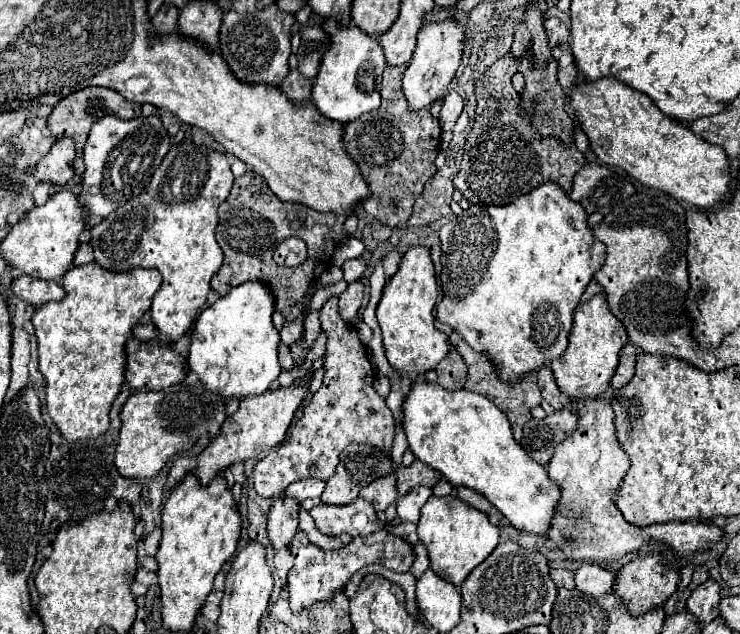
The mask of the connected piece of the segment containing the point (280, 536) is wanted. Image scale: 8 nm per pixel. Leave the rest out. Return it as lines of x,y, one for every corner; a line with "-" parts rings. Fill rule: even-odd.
289,496
275,498
267,520
267,532
275,552
291,544
297,526
299,526
299,500

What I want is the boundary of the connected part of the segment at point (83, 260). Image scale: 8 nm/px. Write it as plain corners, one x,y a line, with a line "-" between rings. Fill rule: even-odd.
81,242
79,250
77,250
77,254
75,254
73,264
75,264
75,266
83,266
83,264
89,264
89,262
93,262
93,248
91,248
89,242

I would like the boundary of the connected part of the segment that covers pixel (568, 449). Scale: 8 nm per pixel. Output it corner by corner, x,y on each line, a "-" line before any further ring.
587,398
565,400
565,408
577,414
577,428
557,444
553,458
547,464
547,472
551,480
561,484
561,502
549,530
549,538
567,558
607,564
609,560
617,560
627,552
637,552
653,542
667,544
677,556
691,556
693,552
711,548
721,540
723,530
705,522
665,522
645,528
627,524
619,508
613,504
621,478
629,470
629,460
615,434
615,412
611,404
605,404
599,398

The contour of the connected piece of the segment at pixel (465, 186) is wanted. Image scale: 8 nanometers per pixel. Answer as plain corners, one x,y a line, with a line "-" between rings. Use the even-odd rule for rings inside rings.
509,52
501,56
491,68
487,68
487,72
475,84
475,124
465,142
461,170
455,176
455,188
461,190
461,194
473,204
509,204
513,198
531,192
543,182
557,182
565,192
569,192
573,176
587,164
585,156
577,150
575,144
565,144
563,140
557,140
557,136
539,136
531,130
531,116
529,112
521,110
519,94
511,86
511,76
517,72
517,66
519,60

